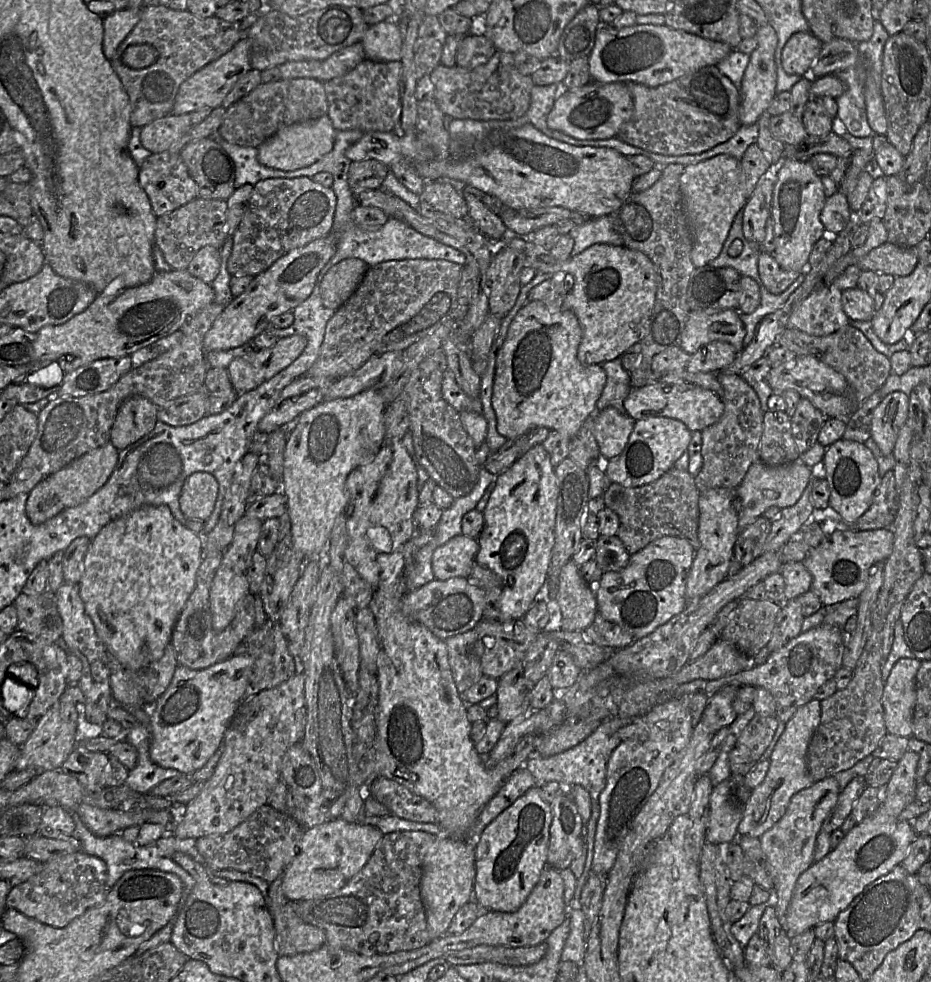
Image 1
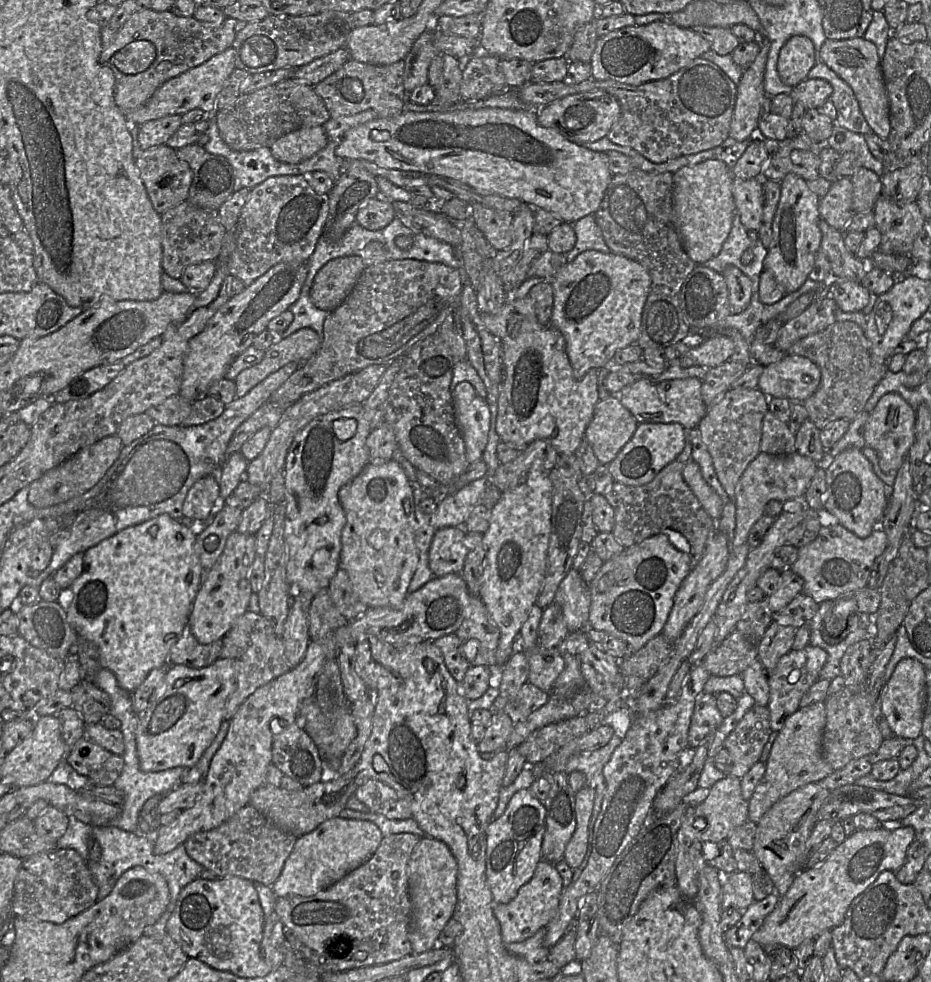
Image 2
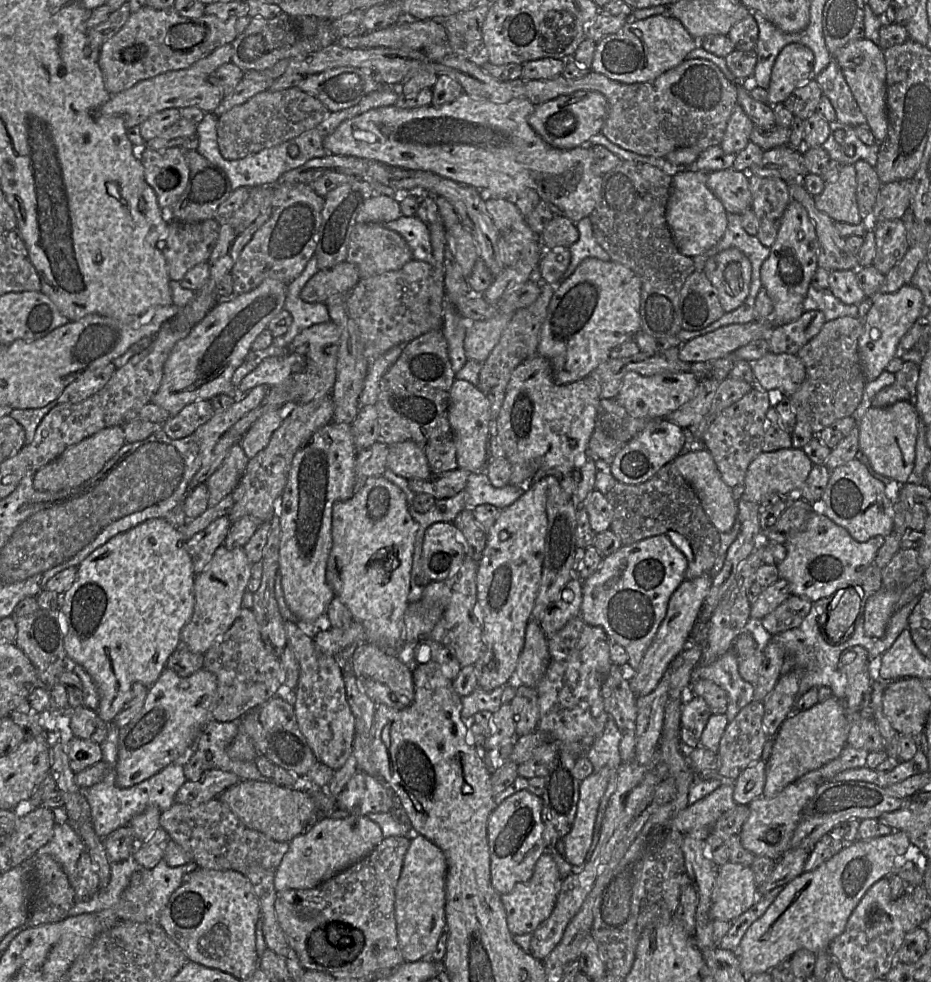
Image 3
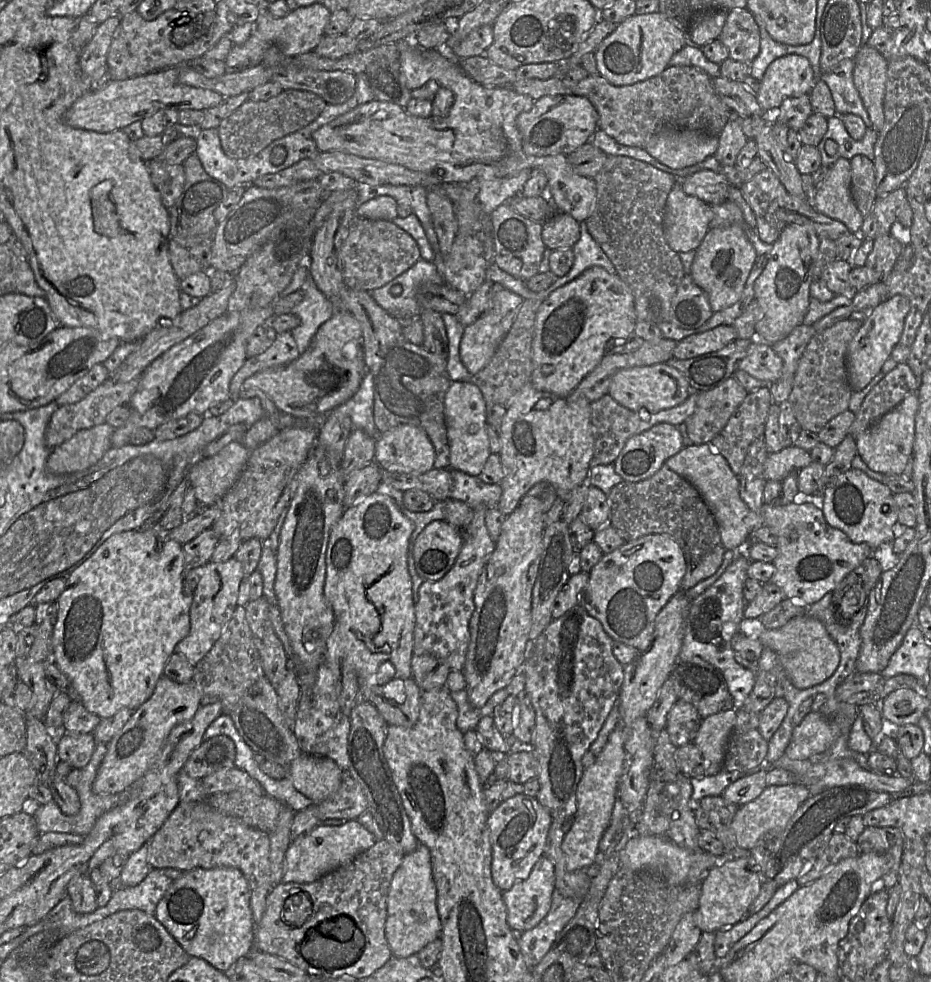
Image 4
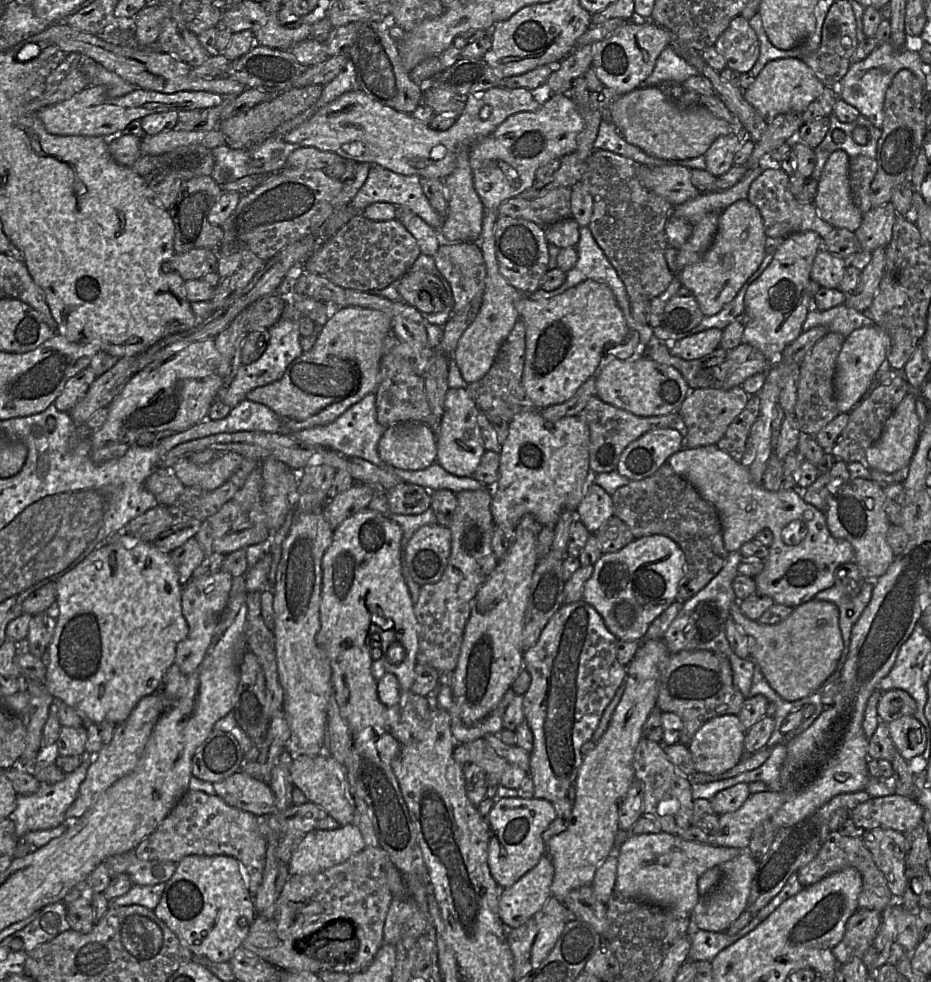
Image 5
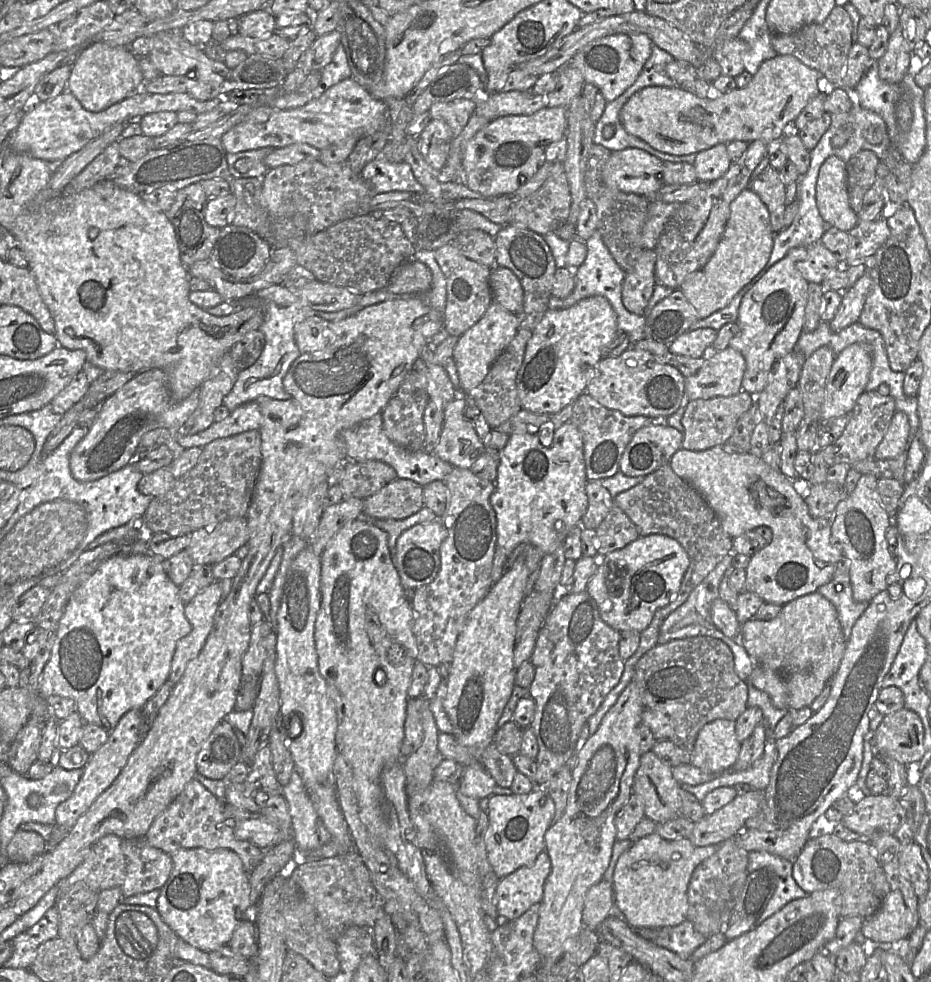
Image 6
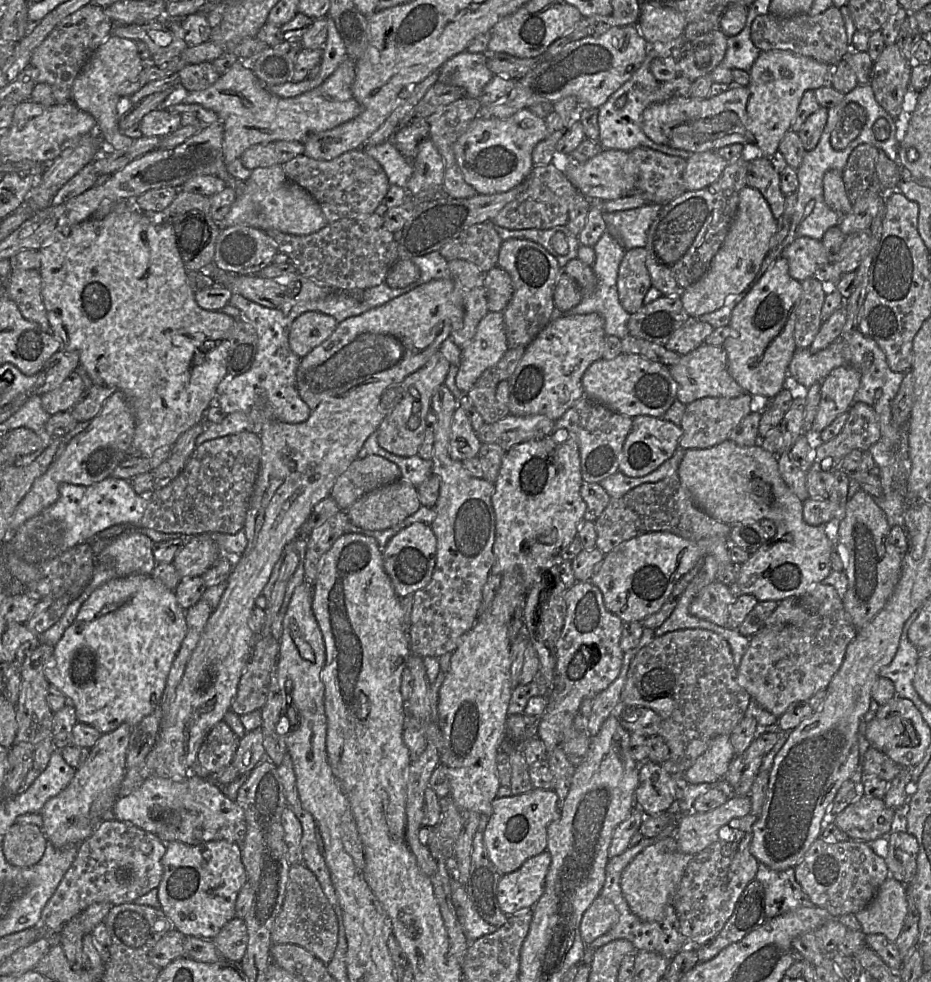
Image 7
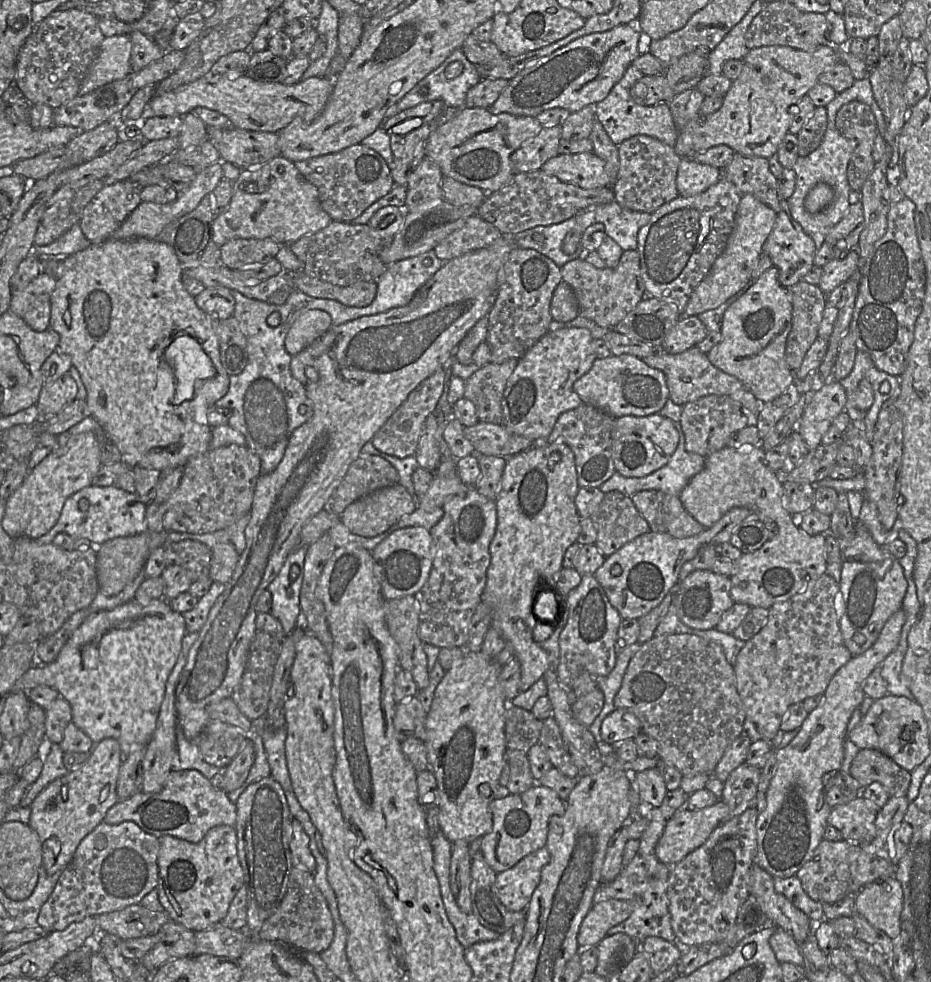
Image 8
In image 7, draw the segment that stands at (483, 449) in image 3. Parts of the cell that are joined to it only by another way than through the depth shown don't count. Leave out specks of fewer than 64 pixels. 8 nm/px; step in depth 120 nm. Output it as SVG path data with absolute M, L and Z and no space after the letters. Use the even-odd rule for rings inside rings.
M457 404L451 420L449 454L453 460L463 462L478 457L482 443L467 417L464 409Z

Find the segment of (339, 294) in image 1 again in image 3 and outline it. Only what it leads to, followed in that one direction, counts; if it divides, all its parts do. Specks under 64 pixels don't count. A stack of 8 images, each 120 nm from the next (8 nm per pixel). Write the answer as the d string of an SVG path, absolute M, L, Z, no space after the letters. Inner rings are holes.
M344 261L333 268L315 273L301 290L300 297L309 303L326 303L333 295L348 294L359 280L357 267Z

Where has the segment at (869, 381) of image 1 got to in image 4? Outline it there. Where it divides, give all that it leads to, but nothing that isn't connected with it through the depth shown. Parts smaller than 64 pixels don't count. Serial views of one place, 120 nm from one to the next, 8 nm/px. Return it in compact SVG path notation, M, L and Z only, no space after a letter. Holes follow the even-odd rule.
M847 318L816 332L809 341L799 360L788 399L800 430L817 434L832 418L848 409L853 390L848 381L846 351L861 324L859 320Z

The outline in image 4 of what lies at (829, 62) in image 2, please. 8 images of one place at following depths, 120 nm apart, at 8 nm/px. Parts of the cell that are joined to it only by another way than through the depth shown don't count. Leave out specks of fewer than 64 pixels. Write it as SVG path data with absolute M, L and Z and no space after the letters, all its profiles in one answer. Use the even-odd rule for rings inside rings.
M864 44L854 57L853 81L872 122L879 132L885 122L884 99L888 61L875 48Z

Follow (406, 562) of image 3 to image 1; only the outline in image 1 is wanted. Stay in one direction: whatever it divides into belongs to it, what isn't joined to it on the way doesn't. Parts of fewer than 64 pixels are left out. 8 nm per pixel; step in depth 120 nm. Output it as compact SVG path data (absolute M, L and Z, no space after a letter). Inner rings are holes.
M387 439L381 445L372 461L355 468L346 479L348 493L347 535L349 562L360 576L374 589L376 587L393 587L404 571L404 544L416 532L414 512L419 504L418 474L416 464L408 454L401 439Z

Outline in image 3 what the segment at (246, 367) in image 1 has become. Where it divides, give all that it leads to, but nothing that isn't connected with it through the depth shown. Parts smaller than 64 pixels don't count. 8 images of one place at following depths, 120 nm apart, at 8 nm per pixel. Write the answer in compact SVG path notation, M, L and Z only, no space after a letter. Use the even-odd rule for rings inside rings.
M331 320L305 328L287 345L287 353L264 359L242 379L238 389L248 392L258 385L269 388L283 386L288 394L292 394L292 403L308 403L331 396L336 380L340 336L340 329Z

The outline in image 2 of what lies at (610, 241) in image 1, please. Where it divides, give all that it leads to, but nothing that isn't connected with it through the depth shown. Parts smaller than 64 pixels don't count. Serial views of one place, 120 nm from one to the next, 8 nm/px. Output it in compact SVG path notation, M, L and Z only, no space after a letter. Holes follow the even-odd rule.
M594 214L587 215L575 223L576 244L572 250L565 254L565 262L573 261L580 253L587 250L596 250L610 253L611 250L604 241L602 231L598 226Z

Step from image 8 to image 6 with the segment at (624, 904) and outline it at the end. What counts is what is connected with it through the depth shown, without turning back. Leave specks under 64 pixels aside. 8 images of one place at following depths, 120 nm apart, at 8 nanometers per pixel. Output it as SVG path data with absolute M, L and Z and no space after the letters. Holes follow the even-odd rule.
M604 879L589 889L582 912L583 927L597 931L598 926L609 916L613 895L613 884Z

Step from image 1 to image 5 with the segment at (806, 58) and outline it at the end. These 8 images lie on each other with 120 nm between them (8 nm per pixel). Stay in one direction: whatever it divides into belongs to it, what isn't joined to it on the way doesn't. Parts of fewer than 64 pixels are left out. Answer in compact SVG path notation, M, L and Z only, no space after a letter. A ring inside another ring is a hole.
M788 57L769 61L755 77L753 84L743 91L743 96L770 123L779 114L803 113L824 88L825 85L802 59Z

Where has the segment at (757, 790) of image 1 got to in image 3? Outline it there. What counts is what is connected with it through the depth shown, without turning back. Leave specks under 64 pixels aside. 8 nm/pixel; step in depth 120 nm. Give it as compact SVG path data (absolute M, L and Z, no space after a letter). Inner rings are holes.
M833 696L808 710L794 710L773 737L771 754L766 761L763 796L775 796L806 773L836 759L846 746L850 726L855 718L856 714L851 714L846 704Z

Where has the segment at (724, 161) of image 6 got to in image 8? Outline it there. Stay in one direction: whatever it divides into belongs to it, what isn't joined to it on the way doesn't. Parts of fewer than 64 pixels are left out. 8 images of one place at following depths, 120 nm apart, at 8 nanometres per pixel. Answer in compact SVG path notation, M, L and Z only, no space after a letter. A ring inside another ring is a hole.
M682 158L678 167L676 186L680 196L698 195L717 183L722 169L702 164L692 158Z

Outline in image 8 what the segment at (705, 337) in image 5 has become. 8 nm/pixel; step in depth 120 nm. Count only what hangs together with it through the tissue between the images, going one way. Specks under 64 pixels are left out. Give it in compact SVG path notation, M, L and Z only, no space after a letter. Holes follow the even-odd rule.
M682 316L666 335L661 349L668 354L680 354L696 346L708 334L697 316Z

